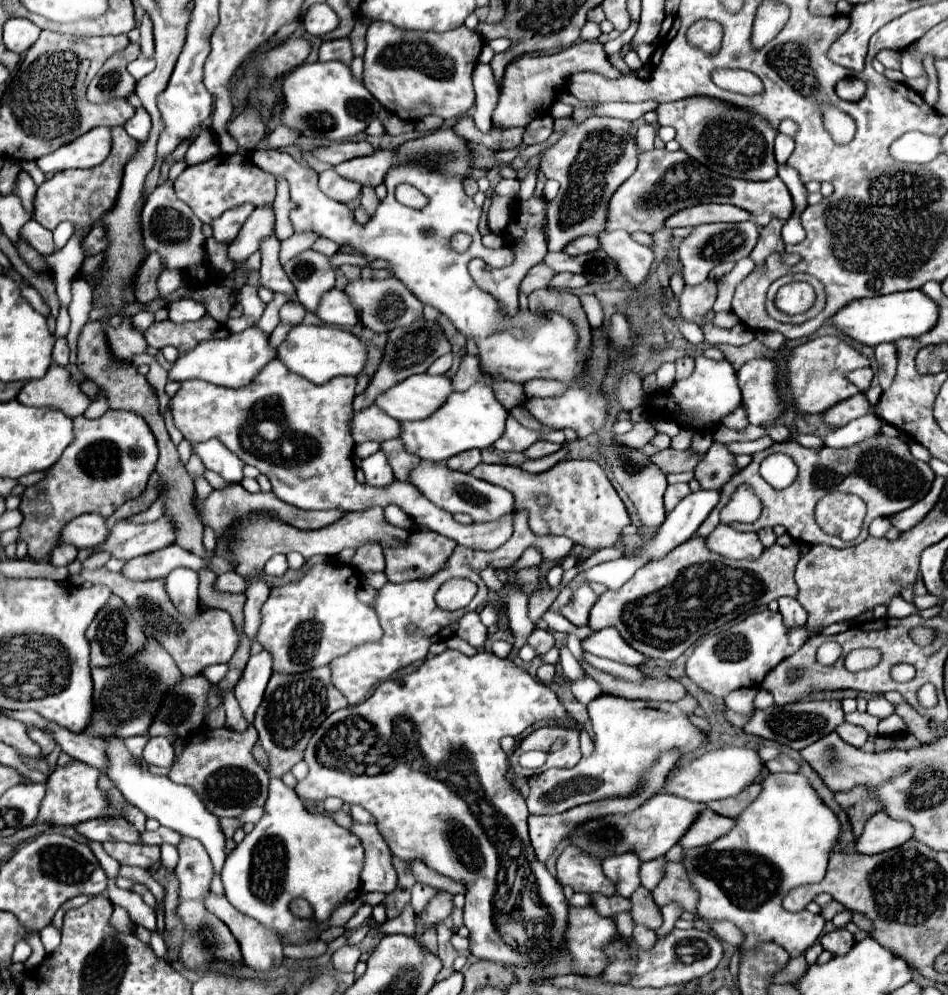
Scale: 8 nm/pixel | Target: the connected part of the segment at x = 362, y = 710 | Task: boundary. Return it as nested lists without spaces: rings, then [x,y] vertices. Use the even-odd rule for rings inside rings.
[[[445,650],[443,654],[427,658],[421,664],[421,668],[415,670],[413,674],[407,674],[407,676],[397,678],[397,680],[381,682],[377,686],[377,690],[365,702],[355,704],[355,706],[347,706],[347,708],[337,710],[331,716],[327,716],[325,722],[317,728],[317,732],[313,734],[313,738],[307,744],[303,760],[307,762],[309,772],[307,772],[307,778],[301,780],[295,786],[295,792],[303,800],[325,800],[329,796],[337,796],[345,804],[363,806],[365,810],[369,810],[373,814],[377,828],[379,828],[381,836],[385,836],[385,842],[389,844],[393,856],[403,858],[403,860],[421,858],[435,872],[449,876],[457,882],[463,882],[467,886],[467,894],[465,894],[467,902],[465,902],[463,908],[463,922],[469,928],[469,950],[471,950],[473,956],[483,958],[483,960],[503,962],[503,964],[525,964],[525,962],[543,960],[547,956],[547,952],[555,952],[563,942],[569,906],[567,906],[567,900],[563,896],[561,884],[533,856],[533,848],[529,844],[529,834],[527,834],[529,812],[527,812],[527,806],[525,806],[525,798],[519,790],[513,790],[509,786],[509,780],[505,778],[505,774],[509,770],[509,760],[507,760],[507,754],[501,750],[499,740],[503,736],[519,736],[527,726],[531,726],[535,722],[541,722],[541,720],[561,722],[565,718],[567,718],[567,712],[565,712],[563,704],[557,700],[555,692],[549,686],[545,686],[543,682],[535,680],[527,670],[519,668],[509,658],[499,658],[499,656],[487,654],[487,652],[477,652],[475,656],[465,656],[457,650]],[[355,718],[363,718],[369,724],[369,736],[365,732],[357,730],[355,722],[353,722]]]

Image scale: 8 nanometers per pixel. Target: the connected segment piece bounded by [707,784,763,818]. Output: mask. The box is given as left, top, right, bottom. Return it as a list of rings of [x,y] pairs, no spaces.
[[[751,784],[741,796],[735,796],[735,798],[727,798],[727,800],[717,800],[717,802],[709,802],[707,806],[721,814],[721,816],[729,816],[729,818],[735,818],[739,816],[759,794],[761,794],[763,786],[761,784]]]

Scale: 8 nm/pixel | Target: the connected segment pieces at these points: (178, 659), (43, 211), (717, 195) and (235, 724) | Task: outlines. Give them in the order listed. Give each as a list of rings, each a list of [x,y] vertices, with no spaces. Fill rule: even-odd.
[[[107,568],[81,570],[79,574],[71,576],[69,580],[77,586],[81,586],[83,582],[103,584],[113,594],[121,596],[125,600],[125,604],[129,606],[129,610],[133,612],[133,618],[141,624],[143,634],[153,636],[157,642],[161,642],[165,646],[165,650],[171,654],[171,658],[175,660],[175,664],[183,676],[195,676],[209,664],[229,662],[229,658],[235,654],[235,650],[241,642],[241,634],[237,632],[231,616],[223,610],[203,610],[201,616],[197,616],[197,620],[185,620],[173,608],[173,602],[169,600],[161,580],[133,582],[133,580],[125,580],[125,576],[121,576],[119,572],[109,572]]]
[[[113,126],[111,128],[111,152],[105,158],[105,162],[87,170],[63,170],[63,172],[57,172],[53,178],[45,180],[37,188],[33,218],[47,230],[53,230],[63,220],[73,220],[75,230],[81,230],[81,228],[89,230],[115,204],[117,192],[121,188],[123,168],[133,156],[135,148],[137,148],[137,140],[133,140],[125,132],[125,128]]]
[[[653,148],[649,152],[639,154],[639,166],[635,174],[617,188],[613,200],[609,202],[609,220],[607,230],[625,230],[625,232],[655,232],[663,228],[665,216],[687,208],[689,204],[699,202],[717,202],[717,204],[733,204],[745,208],[757,226],[767,226],[773,218],[787,220],[793,212],[793,198],[781,178],[773,178],[769,182],[749,182],[737,180],[729,176],[721,176],[697,160],[689,158],[683,150],[669,152],[665,148]]]
[[[233,690],[225,694],[223,708],[225,708],[225,714],[227,714],[227,728],[237,730],[237,732],[245,732],[247,730],[247,722],[245,722],[243,714],[241,714],[241,708],[239,708],[239,704],[235,700]]]

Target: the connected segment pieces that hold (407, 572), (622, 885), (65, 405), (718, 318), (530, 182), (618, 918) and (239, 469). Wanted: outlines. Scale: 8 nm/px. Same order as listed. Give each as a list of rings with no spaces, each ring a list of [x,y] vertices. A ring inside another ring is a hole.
[[[411,532],[409,544],[385,548],[385,574],[391,582],[417,580],[443,570],[457,542],[437,532]]]
[[[625,852],[623,856],[609,856],[603,860],[605,874],[617,884],[617,894],[629,898],[639,886],[639,866],[641,860],[633,852]]]
[[[51,362],[51,368],[43,378],[27,382],[17,400],[27,406],[51,406],[63,410],[71,418],[83,414],[91,404],[91,398],[71,382],[67,368],[57,362]]]
[[[732,311],[716,313],[713,318],[713,324],[715,326],[725,329],[731,329],[737,324],[739,324],[739,322],[740,322],[739,318]]]
[[[533,170],[521,178],[521,190],[519,190],[519,196],[517,196],[519,200],[521,200],[521,198],[527,200],[529,196],[533,196],[533,190],[535,190],[535,178],[537,178],[537,176],[535,176]]]
[[[619,913],[613,917],[615,920],[617,931],[620,935],[631,937],[633,930],[635,928],[635,924],[633,919],[631,918],[630,913]]]
[[[217,438],[201,442],[201,444],[193,444],[193,452],[197,452],[201,456],[205,468],[217,472],[227,482],[241,482],[243,480],[245,462],[235,452],[231,452],[223,442],[219,442]]]

